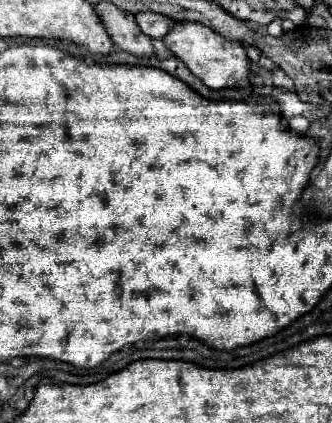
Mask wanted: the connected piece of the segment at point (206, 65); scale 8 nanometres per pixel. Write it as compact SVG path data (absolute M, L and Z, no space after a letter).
M175 23L167 35L161 39L167 49L179 57L187 69L197 75L209 89L225 89L225 87L233 87L239 81L245 81L249 77L249 57L245 53L243 43L237 41L229 41L223 39L221 35L217 35L215 31L207 29L201 23Z

